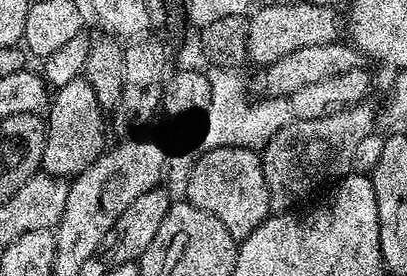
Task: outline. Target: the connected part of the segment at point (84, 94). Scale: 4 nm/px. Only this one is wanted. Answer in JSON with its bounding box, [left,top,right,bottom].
[42,77,105,180]

